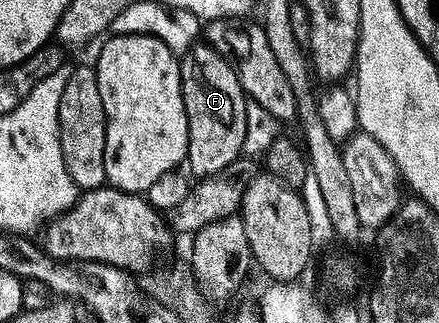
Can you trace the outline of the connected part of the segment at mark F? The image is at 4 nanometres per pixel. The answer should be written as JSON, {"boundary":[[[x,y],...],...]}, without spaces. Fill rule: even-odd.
{"boundary":[[[207,42],[193,43],[179,57],[179,62],[182,98],[188,119],[187,171],[196,178],[218,174],[218,170],[227,164],[241,159],[249,101],[231,61]]]}

